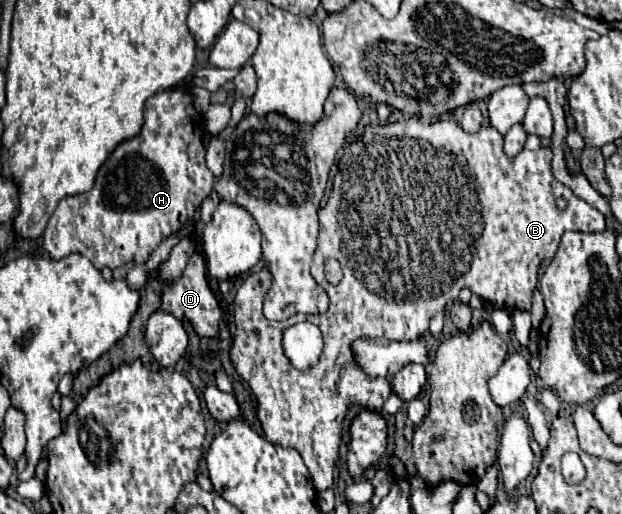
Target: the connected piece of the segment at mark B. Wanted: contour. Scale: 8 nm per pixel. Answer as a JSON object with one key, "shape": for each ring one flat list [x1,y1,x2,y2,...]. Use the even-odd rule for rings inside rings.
{"shape":[[411,118,383,126,365,126,361,138,345,148,345,154,339,160,339,174,341,196,335,196,333,190,327,204,318,212,321,228,311,264,313,280,329,294,329,310,313,316,297,314,283,322,267,320,263,316,263,298,273,282,267,268,247,276,233,303,236,331,231,358,241,378,257,396,257,416,263,432,269,442,295,448,301,454,317,492,333,486,341,426,347,408,357,404,361,408,381,410,391,392,389,380,371,380,357,368,351,354,351,342,355,338,373,336,387,340,417,340,427,332,429,320,435,312,445,312,447,304,458,300,463,286,473,294,479,294,489,304,497,304,497,308,531,310,531,294,537,286,539,266,545,258,555,256,564,232,605,230,605,216,553,178,551,148,539,148,537,152,521,150,515,158,507,158,503,152,503,136,493,126,483,126,477,134,467,134,453,120,423,124,417,118],[559,197,569,202,565,210,559,210,555,204],[329,256,337,258,343,268,343,278,337,286,331,286,323,274,323,266],[303,320,321,326,325,334,325,348,317,366,305,372,291,366,281,342,283,330]]}

